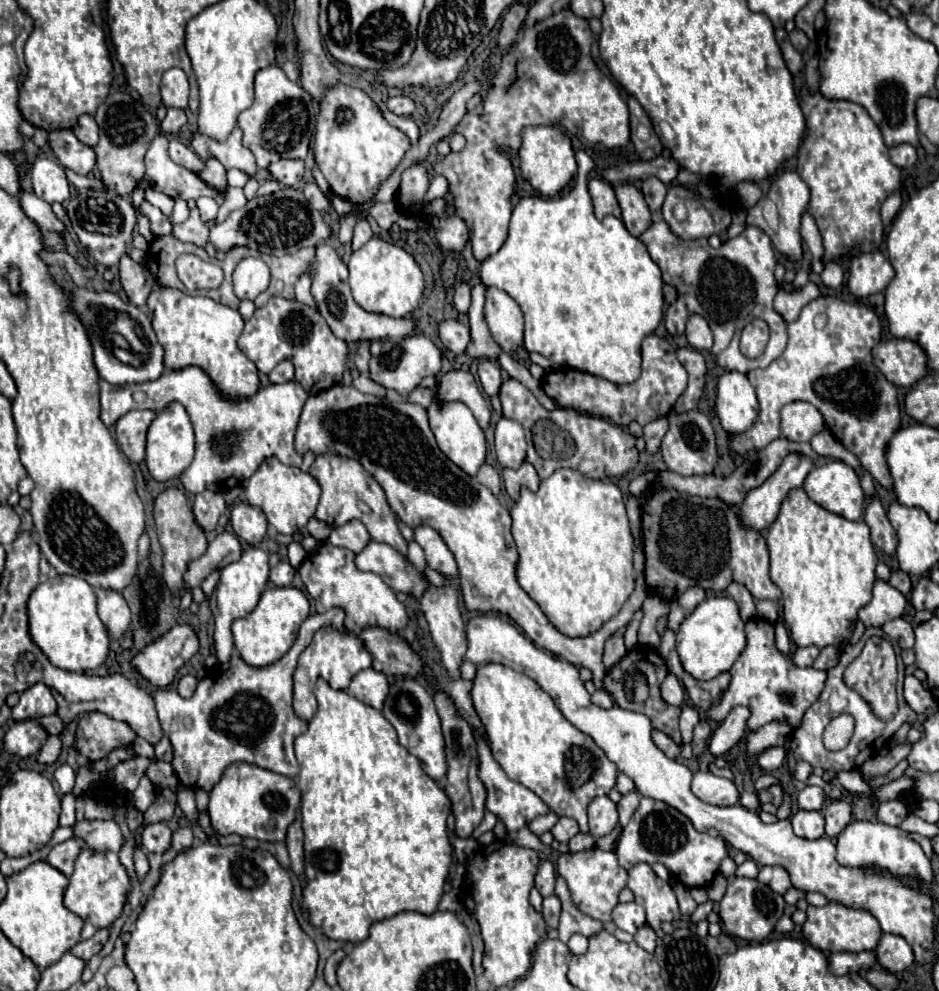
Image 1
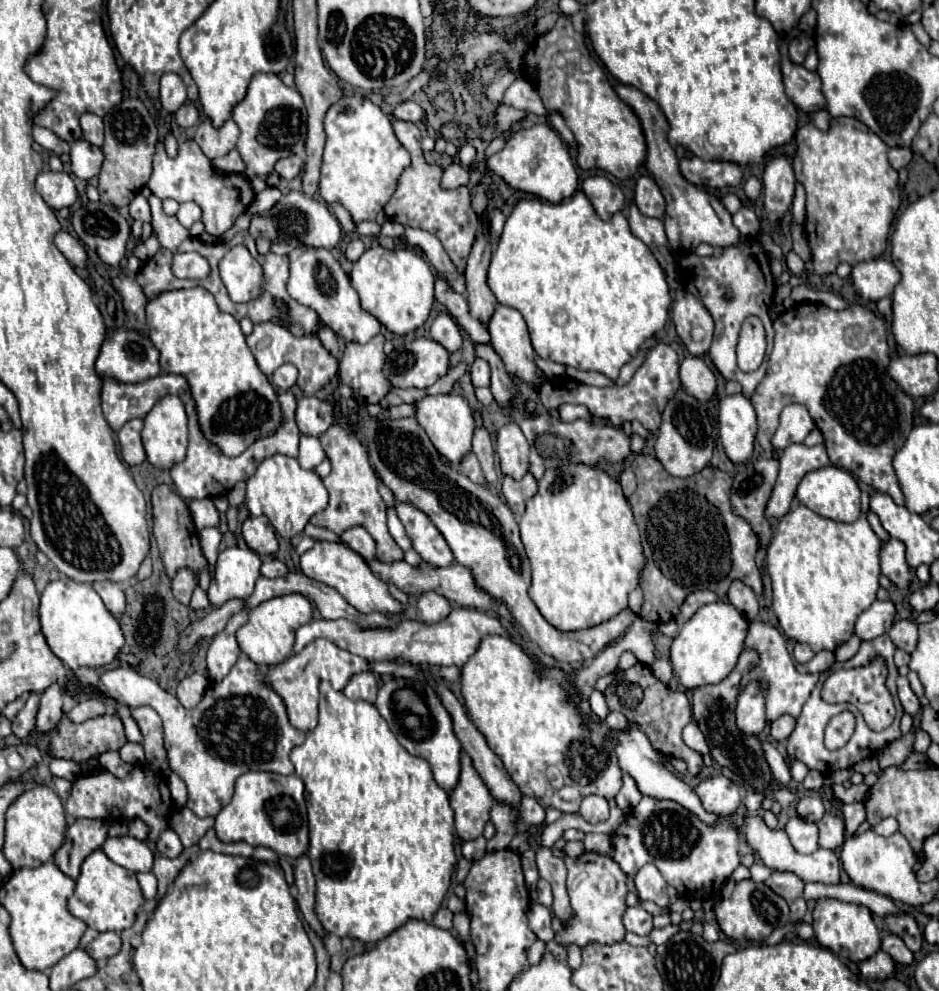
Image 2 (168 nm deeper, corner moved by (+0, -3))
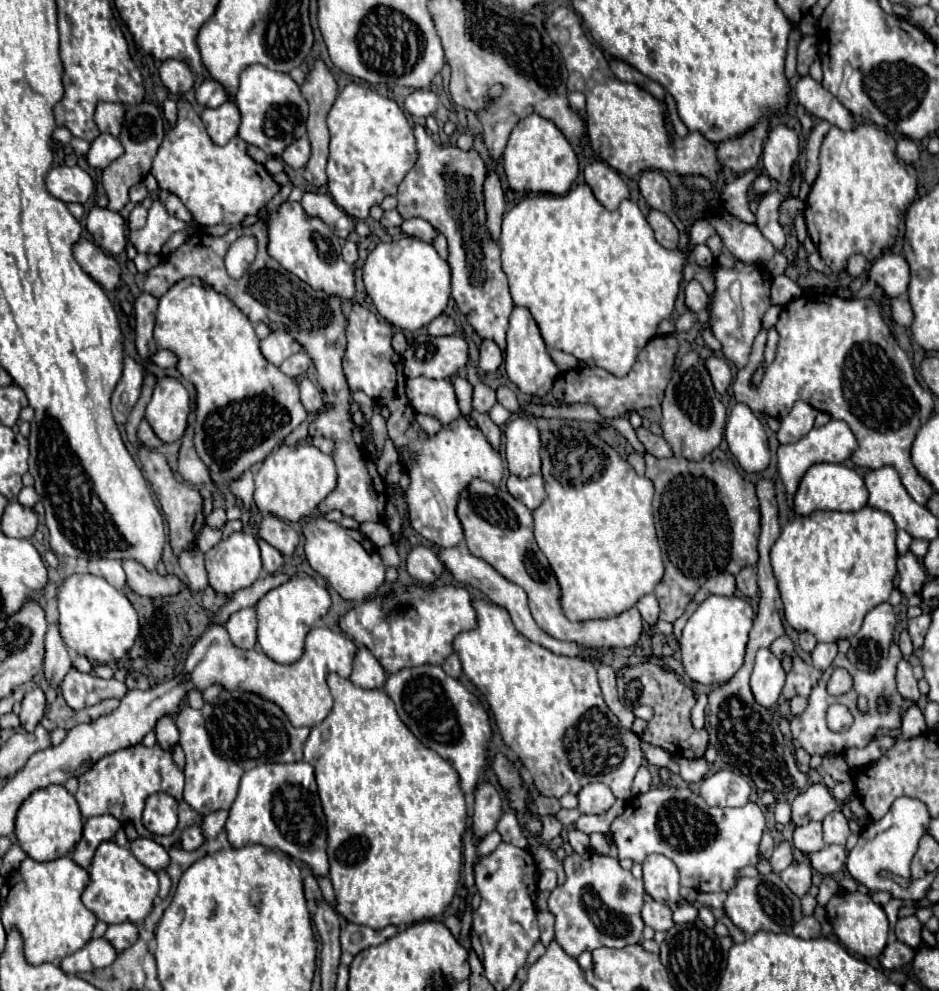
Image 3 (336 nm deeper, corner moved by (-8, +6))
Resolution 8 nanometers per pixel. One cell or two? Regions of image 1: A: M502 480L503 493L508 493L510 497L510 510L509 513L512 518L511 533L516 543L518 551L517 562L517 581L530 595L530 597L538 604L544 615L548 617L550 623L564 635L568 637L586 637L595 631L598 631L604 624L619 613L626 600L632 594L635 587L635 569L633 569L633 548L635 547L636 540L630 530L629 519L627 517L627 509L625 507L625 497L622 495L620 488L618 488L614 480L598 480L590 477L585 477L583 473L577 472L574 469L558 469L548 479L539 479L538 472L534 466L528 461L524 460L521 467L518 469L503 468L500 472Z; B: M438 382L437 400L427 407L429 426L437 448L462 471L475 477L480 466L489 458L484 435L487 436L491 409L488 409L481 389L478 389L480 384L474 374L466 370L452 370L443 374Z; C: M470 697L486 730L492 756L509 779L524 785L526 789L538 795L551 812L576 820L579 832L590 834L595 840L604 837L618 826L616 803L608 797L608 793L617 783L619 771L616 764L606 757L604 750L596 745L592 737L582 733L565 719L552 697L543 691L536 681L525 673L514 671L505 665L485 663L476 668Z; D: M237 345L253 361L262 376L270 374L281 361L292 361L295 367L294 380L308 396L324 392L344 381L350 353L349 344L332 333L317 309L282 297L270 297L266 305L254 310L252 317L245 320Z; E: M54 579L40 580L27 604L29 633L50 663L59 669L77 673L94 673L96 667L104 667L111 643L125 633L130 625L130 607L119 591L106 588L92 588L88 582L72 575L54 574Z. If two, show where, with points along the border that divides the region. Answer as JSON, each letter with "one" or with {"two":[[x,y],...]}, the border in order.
{"A":{"two":[[541,480],[538,488],[534,491],[524,487],[520,491],[519,498],[511,503]]},"B":{"two":[[437,400],[442,402],[459,400],[469,409],[478,424],[486,431]]},"C":{"two":[[607,796],[596,796],[586,807],[589,833]]},"D":"one","E":{"two":[[95,588],[97,615],[106,627],[112,641]]}}

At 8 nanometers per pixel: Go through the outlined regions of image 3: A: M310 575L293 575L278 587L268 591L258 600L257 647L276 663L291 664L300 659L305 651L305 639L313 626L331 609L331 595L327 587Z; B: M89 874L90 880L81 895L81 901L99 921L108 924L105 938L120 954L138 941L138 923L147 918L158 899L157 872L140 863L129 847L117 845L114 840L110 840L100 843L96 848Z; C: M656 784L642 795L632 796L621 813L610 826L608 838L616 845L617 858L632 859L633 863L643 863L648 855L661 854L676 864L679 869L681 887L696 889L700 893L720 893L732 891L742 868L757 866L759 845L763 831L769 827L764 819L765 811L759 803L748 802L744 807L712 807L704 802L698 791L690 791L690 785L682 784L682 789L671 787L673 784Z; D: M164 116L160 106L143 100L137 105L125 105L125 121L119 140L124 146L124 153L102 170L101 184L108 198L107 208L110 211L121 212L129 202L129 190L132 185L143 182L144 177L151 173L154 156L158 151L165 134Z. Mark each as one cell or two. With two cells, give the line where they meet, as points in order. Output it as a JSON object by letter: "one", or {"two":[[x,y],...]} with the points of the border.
{"A":"one","B":{"two":[[137,924],[126,921],[108,925]]},"C":"one","D":"one"}

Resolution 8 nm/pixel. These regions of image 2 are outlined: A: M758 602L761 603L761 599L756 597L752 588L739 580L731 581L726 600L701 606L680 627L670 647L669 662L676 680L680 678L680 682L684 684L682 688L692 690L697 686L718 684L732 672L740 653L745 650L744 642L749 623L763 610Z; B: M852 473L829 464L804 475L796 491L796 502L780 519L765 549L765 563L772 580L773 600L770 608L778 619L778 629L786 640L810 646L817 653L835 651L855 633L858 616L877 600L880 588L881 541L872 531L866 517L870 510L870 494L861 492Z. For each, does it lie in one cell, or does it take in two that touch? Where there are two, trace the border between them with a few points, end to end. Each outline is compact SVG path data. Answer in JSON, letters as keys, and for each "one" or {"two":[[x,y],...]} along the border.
{"A":{"two":[[726,600],[738,611],[749,622]]},"B":{"two":[[861,492],[860,514],[851,522],[824,517],[803,503],[796,502]]}}

